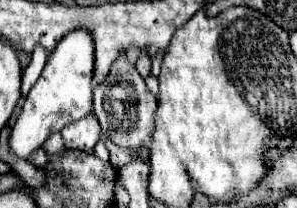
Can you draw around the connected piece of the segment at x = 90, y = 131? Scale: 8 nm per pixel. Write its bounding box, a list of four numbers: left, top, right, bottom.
[61,113,101,151]

